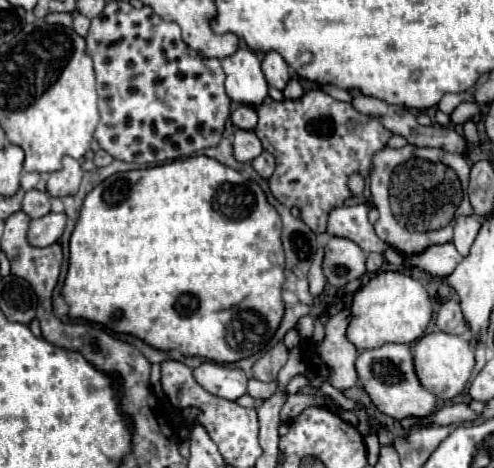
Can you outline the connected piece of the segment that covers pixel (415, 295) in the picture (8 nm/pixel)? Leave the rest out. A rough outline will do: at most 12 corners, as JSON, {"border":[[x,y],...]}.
{"border":[[379,272],[353,296],[357,350],[423,336],[431,300],[421,282]]}

